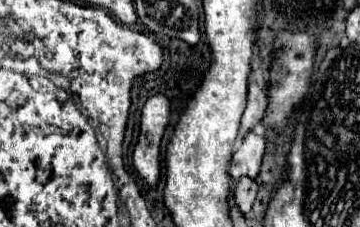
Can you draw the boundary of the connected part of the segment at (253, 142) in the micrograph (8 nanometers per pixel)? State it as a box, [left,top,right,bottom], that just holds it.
[229,131,265,179]

